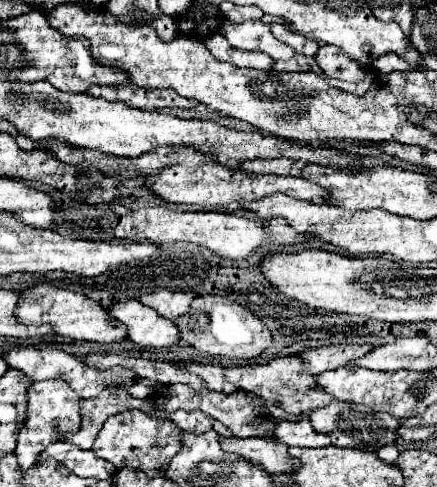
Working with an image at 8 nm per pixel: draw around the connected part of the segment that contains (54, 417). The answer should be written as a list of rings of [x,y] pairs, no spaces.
[[[42,380],[32,382],[28,390],[28,410],[26,410],[26,422],[18,434],[18,446],[16,456],[22,470],[28,470],[40,452],[46,450],[48,444],[58,442],[62,434],[72,434],[80,428],[80,402],[82,398],[76,396],[76,392],[64,384],[64,380]]]

